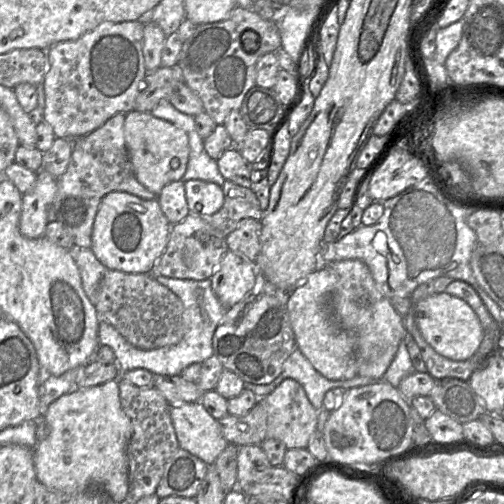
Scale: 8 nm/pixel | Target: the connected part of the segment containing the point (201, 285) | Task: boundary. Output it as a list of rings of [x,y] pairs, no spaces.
[[[165,276],[156,277],[157,281],[176,294],[182,301],[186,313],[186,334],[176,345],[152,350],[143,350],[129,343],[113,326],[100,322],[98,338],[100,345],[111,348],[119,367],[119,373],[135,369],[146,369],[153,375],[180,376],[181,372],[195,363],[203,363],[213,355],[212,340],[222,322],[227,309],[217,299],[212,290],[211,280],[202,281],[176,279]]]

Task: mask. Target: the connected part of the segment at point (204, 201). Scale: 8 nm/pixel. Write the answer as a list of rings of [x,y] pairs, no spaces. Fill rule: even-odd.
[[[191,179],[185,183],[189,214],[211,217],[224,204],[223,189],[216,183]]]

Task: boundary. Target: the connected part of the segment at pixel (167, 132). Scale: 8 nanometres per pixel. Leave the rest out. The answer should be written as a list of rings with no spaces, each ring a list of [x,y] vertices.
[[[133,110],[126,113],[124,137],[134,175],[149,191],[158,196],[167,184],[182,179],[190,153],[184,130],[150,112]]]

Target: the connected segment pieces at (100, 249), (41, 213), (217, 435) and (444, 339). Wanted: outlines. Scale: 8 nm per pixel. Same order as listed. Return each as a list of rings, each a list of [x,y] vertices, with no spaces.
[[[114,191],[105,195],[99,205],[92,230],[91,249],[107,269],[151,273],[166,249],[171,226],[157,198],[145,200],[127,192]]]
[[[44,169],[38,171],[34,186],[22,196],[19,229],[23,236],[31,239],[44,236],[47,209],[53,204],[56,193],[57,178]]]
[[[200,401],[172,406],[170,414],[179,447],[202,460],[206,465],[214,464],[216,458],[228,445],[218,421],[206,411]]]
[[[445,292],[414,303],[414,320],[423,339],[439,355],[453,361],[470,359],[484,338],[483,328],[473,309],[464,300]]]

